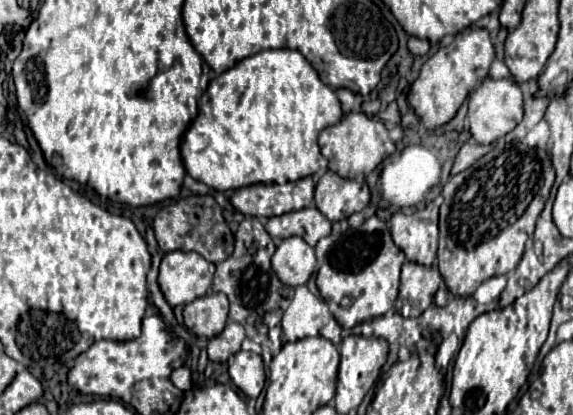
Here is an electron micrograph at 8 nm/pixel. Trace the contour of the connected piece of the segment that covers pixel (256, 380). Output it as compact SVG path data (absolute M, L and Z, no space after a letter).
M238 351L230 363L230 377L246 397L258 397L266 385L264 361L258 353Z

